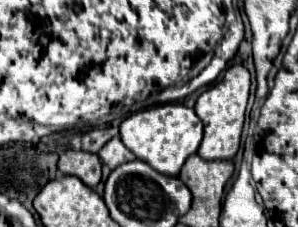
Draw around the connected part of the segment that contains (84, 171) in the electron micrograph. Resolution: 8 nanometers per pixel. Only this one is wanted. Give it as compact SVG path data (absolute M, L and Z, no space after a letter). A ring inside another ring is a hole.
M66 150L64 154L60 154L58 170L62 174L78 176L90 188L96 188L96 184L102 178L102 174L100 174L102 164L100 164L98 154L90 154L84 150Z

